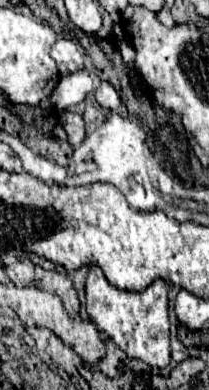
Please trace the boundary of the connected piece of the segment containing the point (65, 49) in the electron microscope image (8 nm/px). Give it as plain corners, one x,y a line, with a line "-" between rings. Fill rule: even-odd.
59,39
51,49
51,57
57,61
61,75
69,75
83,69
83,49
75,41

